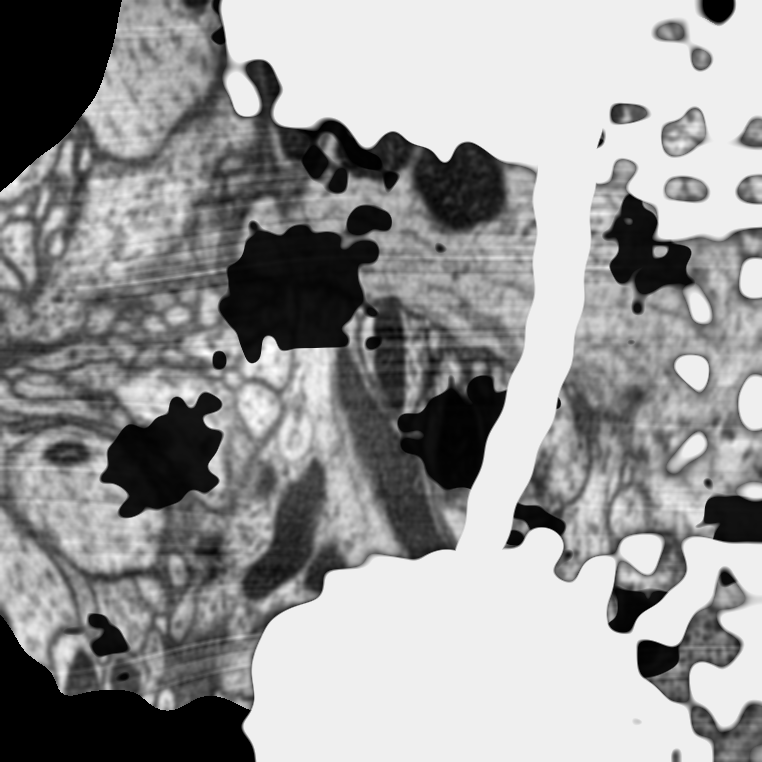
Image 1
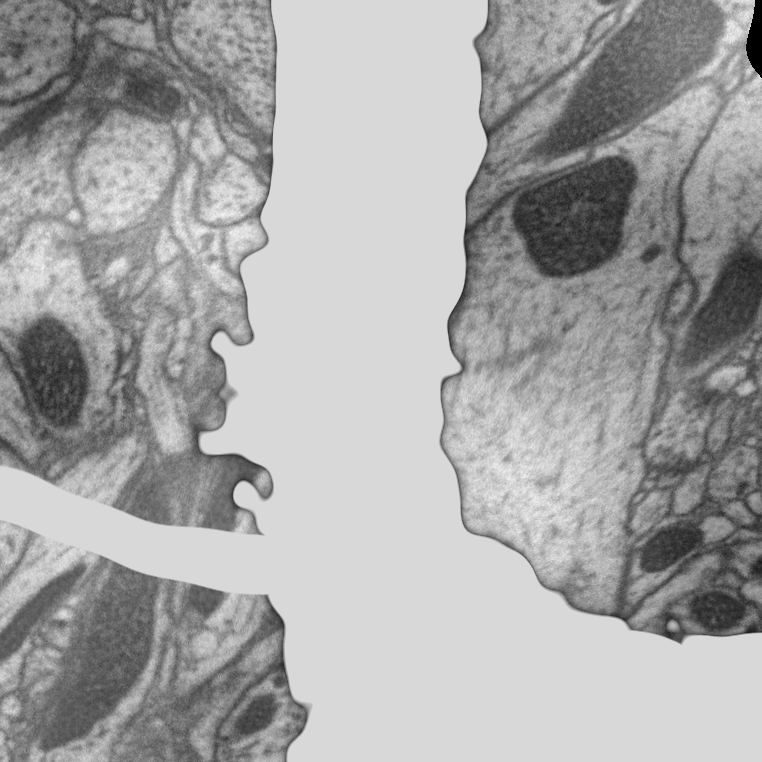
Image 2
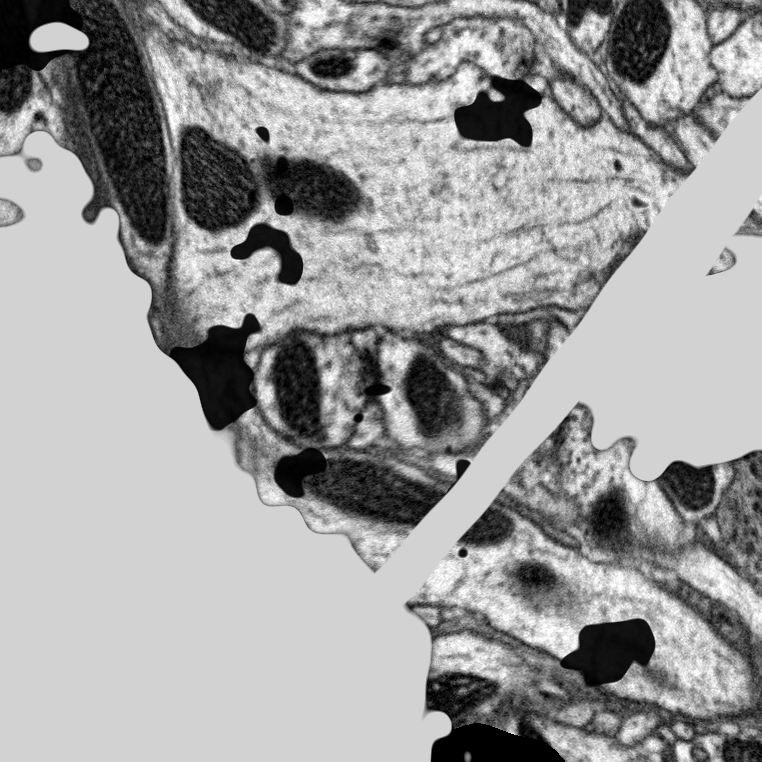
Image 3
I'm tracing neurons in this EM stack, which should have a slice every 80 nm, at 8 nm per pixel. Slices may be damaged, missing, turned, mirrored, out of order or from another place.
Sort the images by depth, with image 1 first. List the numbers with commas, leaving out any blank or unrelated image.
1, 3, 2

